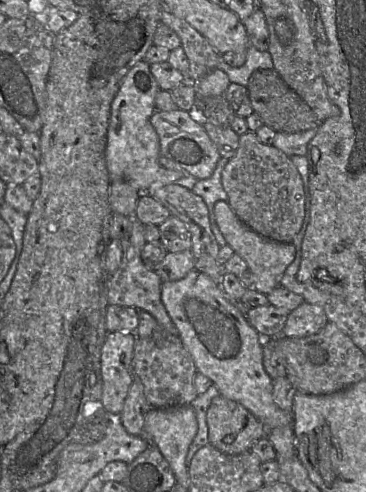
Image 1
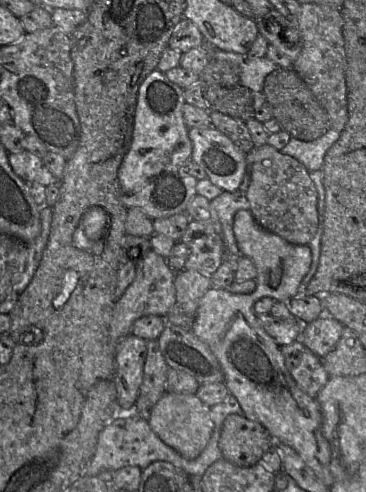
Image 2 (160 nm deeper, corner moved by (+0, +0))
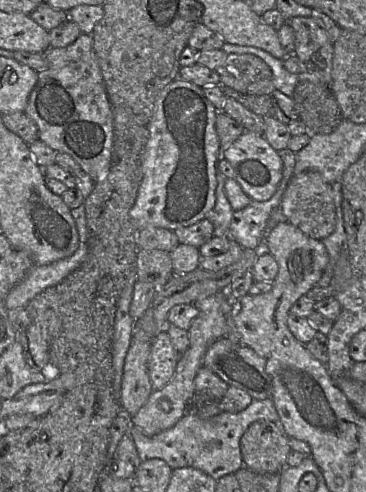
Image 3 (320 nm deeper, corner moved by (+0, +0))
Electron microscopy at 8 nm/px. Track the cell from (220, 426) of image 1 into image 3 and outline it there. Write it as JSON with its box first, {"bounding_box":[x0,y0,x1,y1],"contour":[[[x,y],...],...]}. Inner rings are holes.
{"bounding_box":[240,422,292,474],"contour":[[[253,422],[240,440],[244,466],[255,473],[280,474],[287,467],[287,457],[292,451],[289,439],[280,423]]]}

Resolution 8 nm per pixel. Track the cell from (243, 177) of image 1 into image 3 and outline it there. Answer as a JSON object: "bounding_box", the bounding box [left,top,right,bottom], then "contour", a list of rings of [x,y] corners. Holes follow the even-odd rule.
{"bounding_box":[278,171,336,240],"contour":[[[304,171],[293,174],[283,189],[278,206],[285,222],[296,226],[311,238],[322,240],[335,228],[336,211],[332,188],[318,172]]]}

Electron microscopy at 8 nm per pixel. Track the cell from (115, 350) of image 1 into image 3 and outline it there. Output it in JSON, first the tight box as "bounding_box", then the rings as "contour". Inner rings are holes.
{"bounding_box":[148,332,180,390],"contour":[[[166,332],[151,341],[148,370],[153,390],[162,389],[171,381],[180,356]]]}

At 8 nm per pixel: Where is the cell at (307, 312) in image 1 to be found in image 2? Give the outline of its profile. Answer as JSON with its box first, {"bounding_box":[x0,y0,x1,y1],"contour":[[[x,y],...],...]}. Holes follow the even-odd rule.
{"bounding_box":[298,315,344,358],"contour":[[[322,315],[302,325],[298,341],[322,358],[334,349],[343,330],[344,326],[339,321],[328,315]]]}

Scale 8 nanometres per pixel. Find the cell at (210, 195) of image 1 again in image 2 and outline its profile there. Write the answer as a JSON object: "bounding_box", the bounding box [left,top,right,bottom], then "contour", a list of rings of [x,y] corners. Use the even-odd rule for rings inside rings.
{"bounding_box":[209,191,249,257],"contour":[[[223,191],[219,196],[209,201],[217,214],[226,250],[232,257],[240,256],[233,232],[234,215],[239,210],[248,210],[249,203],[241,191]]]}

